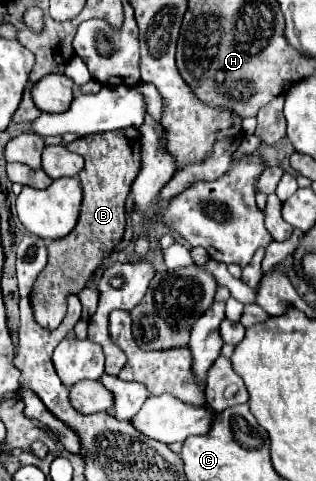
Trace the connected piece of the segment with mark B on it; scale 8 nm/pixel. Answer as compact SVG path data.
M137 128L113 130L93 136L81 136L67 144L67 150L85 158L85 168L79 172L83 186L83 204L77 228L73 228L69 236L49 242L49 264L39 274L29 296L35 320L43 328L55 330L61 324L67 312L67 296L83 290L95 268L103 262L105 256L113 252L113 246L123 238L125 198L141 168L141 142L137 131Z

